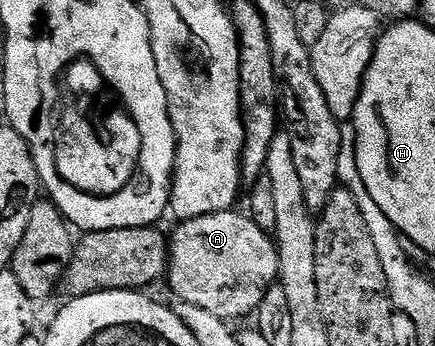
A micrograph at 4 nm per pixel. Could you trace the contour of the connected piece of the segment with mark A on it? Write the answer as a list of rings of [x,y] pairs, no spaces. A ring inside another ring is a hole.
[[[238,209],[188,219],[177,226],[174,236],[168,239],[168,280],[177,298],[188,305],[200,305],[200,309],[208,309],[208,313],[227,321],[253,316],[260,301],[264,301],[264,293],[278,283],[278,249],[273,238]]]

